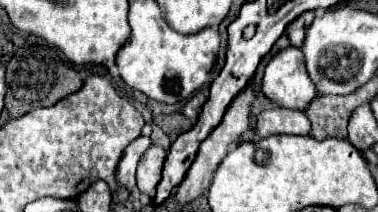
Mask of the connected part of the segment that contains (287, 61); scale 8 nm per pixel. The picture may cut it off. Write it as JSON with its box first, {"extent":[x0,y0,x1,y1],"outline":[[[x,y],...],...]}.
{"extent":[261,46,317,108],"outline":[[[293,46],[277,52],[265,66],[261,90],[281,108],[307,108],[309,102],[317,96],[317,88],[307,76],[303,52]]]}

